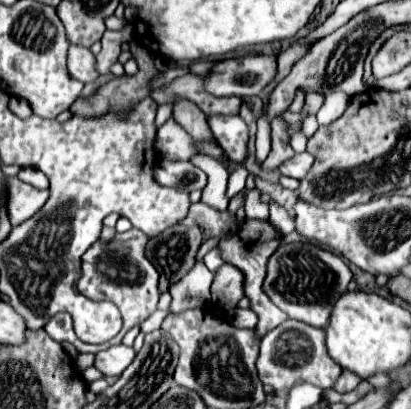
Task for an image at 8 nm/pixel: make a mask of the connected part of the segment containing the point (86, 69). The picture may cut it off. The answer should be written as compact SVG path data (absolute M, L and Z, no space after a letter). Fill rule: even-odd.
M72 46L68 50L68 72L72 78L80 80L82 84L90 84L100 78L96 70L96 58L90 50L84 50L82 46Z

